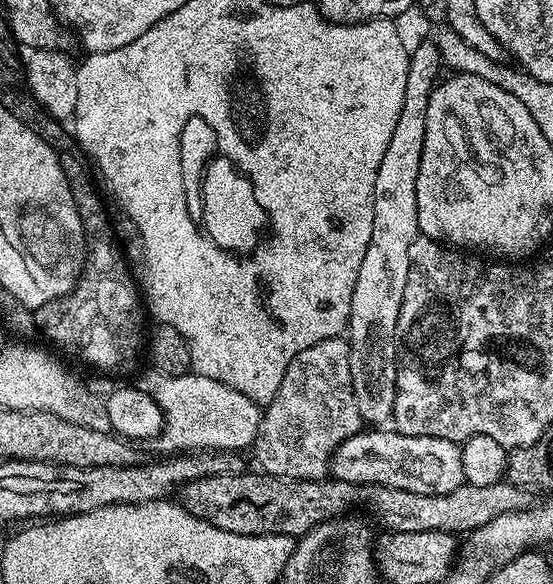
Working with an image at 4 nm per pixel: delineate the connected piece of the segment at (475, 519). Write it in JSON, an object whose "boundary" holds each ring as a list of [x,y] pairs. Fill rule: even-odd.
{"boundary":[[[254,472],[214,473],[211,477],[193,479],[182,486],[183,509],[221,531],[249,536],[276,533],[298,539],[320,522],[354,510],[351,509],[354,505],[364,505],[384,525],[383,529],[391,533],[437,531],[468,535],[499,515],[523,508],[529,501],[520,486],[506,479],[489,483],[489,487],[464,483],[445,495],[417,495],[388,485],[354,485],[334,479],[310,481]]]}

